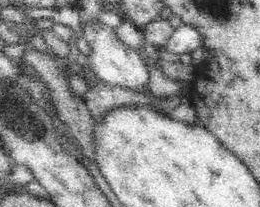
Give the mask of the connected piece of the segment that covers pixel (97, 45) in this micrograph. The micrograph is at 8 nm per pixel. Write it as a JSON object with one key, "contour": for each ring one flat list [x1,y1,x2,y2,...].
{"contour":[[89,21,85,25,85,39,93,47,93,55,89,57,91,69,100,81,113,88,121,87,129,92,144,93,140,90,145,90,145,87,148,87,149,71,142,53,121,44,111,27,99,27,99,25,93,25,93,21]]}

